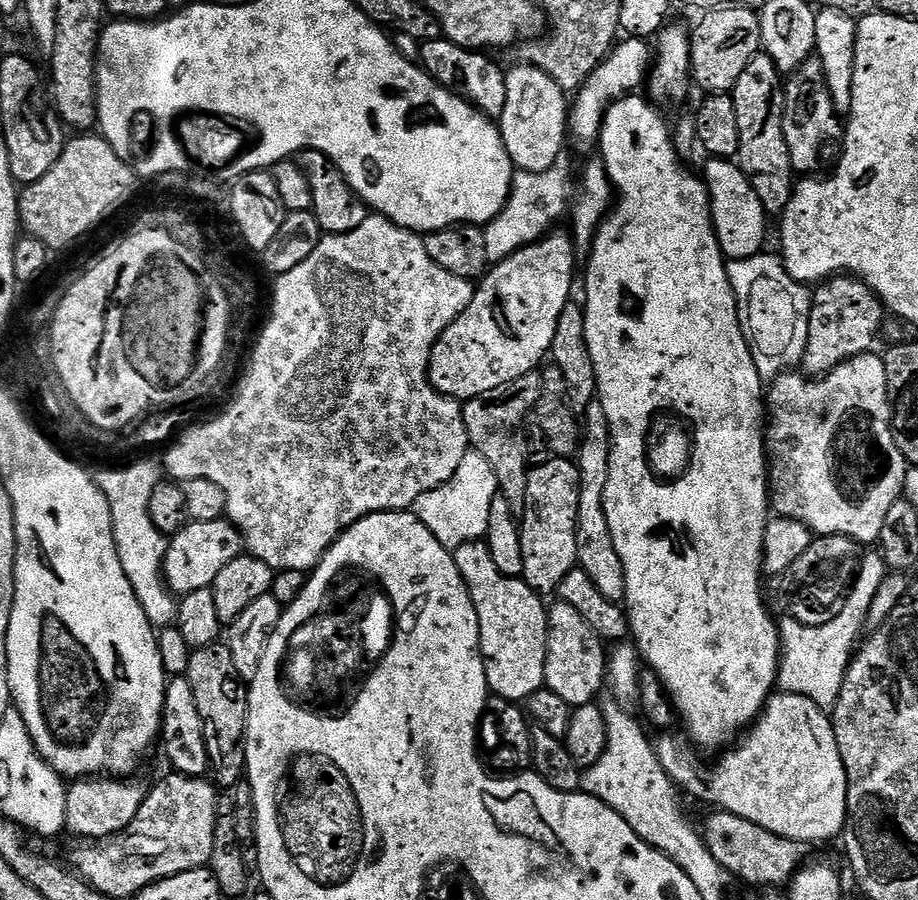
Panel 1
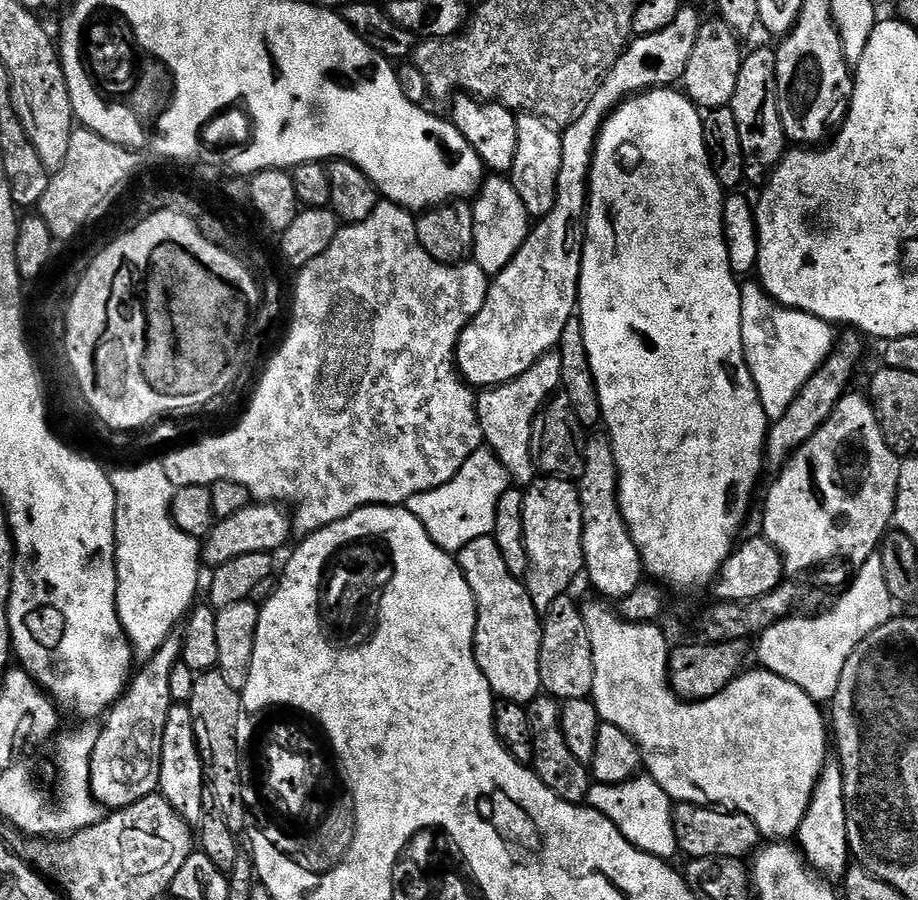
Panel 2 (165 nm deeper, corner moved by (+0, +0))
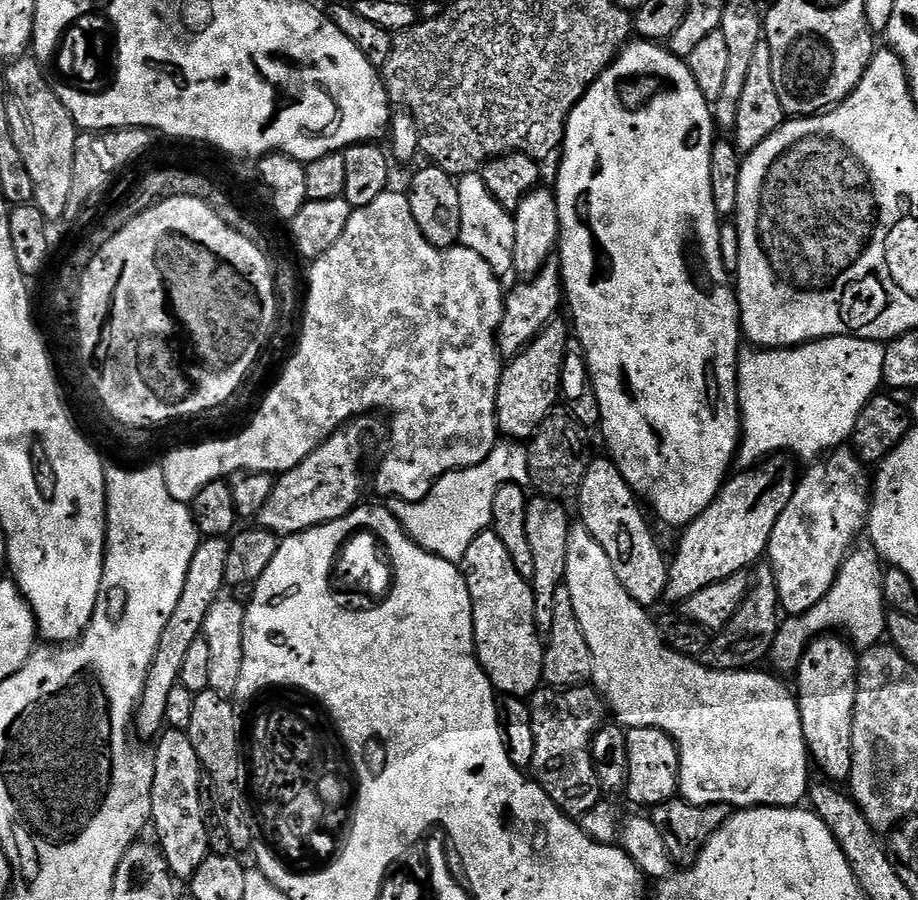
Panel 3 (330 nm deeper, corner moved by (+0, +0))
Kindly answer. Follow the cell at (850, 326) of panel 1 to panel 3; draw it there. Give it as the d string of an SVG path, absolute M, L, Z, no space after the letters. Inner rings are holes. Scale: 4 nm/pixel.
M777 454L759 466L741 471L741 476L733 475L716 497L716 501L697 520L683 529L684 537L680 540L676 557L671 557L668 566L668 585L664 591L664 600L667 603L682 606L690 598L694 598L698 590L706 590L706 586L714 586L714 582L722 582L739 572L747 573L751 564L759 565L765 559L774 526L778 526L782 510L790 506L790 498L794 498L796 493L798 475L796 476L795 463L797 461L791 455Z

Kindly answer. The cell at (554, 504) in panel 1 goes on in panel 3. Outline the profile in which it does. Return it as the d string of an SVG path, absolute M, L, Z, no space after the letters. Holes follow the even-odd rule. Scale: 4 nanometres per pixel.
M547 494L532 496L526 508L526 538L530 538L530 554L534 554L534 574L530 578L532 592L536 596L536 626L541 633L548 633L554 622L556 591L564 584L570 534L574 520L568 517L559 499Z

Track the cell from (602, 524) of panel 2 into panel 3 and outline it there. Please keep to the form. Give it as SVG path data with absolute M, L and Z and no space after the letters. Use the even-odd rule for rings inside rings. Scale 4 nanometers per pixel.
M611 458L593 459L586 478L582 478L578 495L579 523L596 539L598 546L606 550L606 558L610 558L610 566L614 566L614 574L618 574L618 582L622 582L626 594L647 609L661 603L668 585L669 561L666 556L664 560L664 552L640 509L641 501Z

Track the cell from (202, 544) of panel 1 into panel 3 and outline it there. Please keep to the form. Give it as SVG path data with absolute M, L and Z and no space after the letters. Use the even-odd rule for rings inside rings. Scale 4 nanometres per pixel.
M365 414L354 416L347 424L343 424L326 442L322 442L301 464L283 473L276 480L272 497L266 502L258 517L259 527L273 532L275 536L293 536L311 528L334 522L338 518L348 516L361 503L364 487L368 484L368 471L372 468L372 455L381 448L386 440L386 424L379 420L379 415Z

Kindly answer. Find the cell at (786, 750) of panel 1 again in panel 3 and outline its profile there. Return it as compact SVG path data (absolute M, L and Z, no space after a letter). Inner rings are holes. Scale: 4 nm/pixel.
M583 526L573 527L570 534L570 546L568 547L568 561L566 562L566 574L564 584L570 590L570 602L574 606L574 614L578 614L578 622L582 626L582 634L586 634L586 642L590 646L592 655L592 679L597 692L604 698L604 703L610 709L617 721L625 729L630 728L661 728L678 746L680 755L680 790L679 795L690 804L706 807L707 804L727 804L736 810L746 808L795 808L808 795L810 779L808 780L808 764L810 768L810 753L808 743L802 734L802 718L800 707L796 704L796 698L791 687L788 688L780 680L775 680L768 672L756 672L760 670L741 670L738 672L718 672L708 667L699 659L678 654L673 648L669 648L664 642L661 629L651 620L649 609L641 604L636 604L630 594L618 582L618 574L614 574L614 566L610 566L610 558L606 558L606 550L598 546L593 536Z

